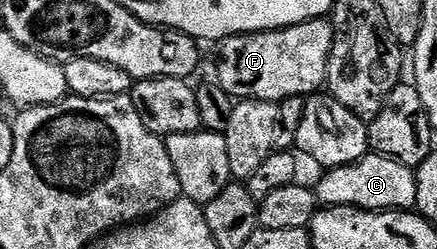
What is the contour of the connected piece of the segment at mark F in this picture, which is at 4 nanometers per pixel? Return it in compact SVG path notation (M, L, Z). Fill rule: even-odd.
M326 17L311 18L280 30L232 34L218 47L217 81L236 100L256 98L278 104L286 98L310 96L324 89L334 39L335 30Z

